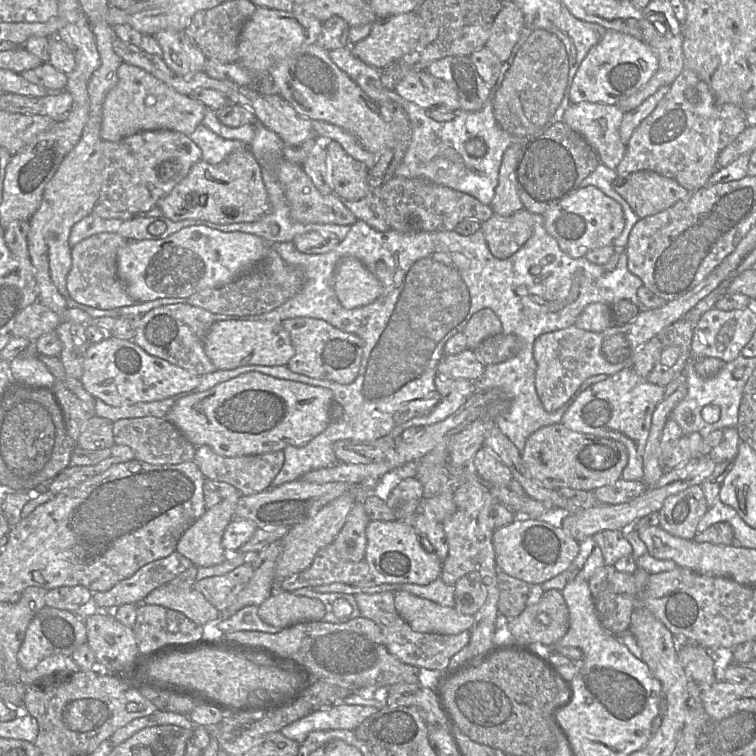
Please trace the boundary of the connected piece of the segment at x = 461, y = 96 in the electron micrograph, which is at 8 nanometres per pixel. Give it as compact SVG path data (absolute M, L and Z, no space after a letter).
M447 56L432 62L428 73L450 84L457 92L460 110L474 112L485 104L490 89L467 56Z

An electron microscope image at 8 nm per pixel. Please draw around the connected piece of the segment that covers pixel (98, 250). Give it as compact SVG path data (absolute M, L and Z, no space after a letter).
M98 233L71 248L71 268L66 278L68 295L74 301L97 309L116 309L137 302L128 294L117 271L118 250L127 242L116 233Z

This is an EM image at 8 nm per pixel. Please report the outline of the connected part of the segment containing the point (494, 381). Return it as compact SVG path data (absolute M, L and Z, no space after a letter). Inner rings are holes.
M532 214L532 218L531 237L506 259L498 259L491 254L480 229L468 236L455 231L401 233L389 229L379 232L359 219L350 226L345 238L327 253L305 254L293 242L270 243L270 249L301 272L303 284L300 290L270 312L245 316L214 314L215 321L282 322L290 318L308 317L324 320L341 331L355 334L363 340L364 347L359 373L352 383L340 384L311 378L292 372L286 365L246 365L203 375L200 377L200 384L191 390L192 393L183 392L164 400L113 407L96 399L95 416L112 422L146 416L165 418L181 398L204 392L219 383L253 371L329 389L334 394L334 400L343 406L342 418L331 422L306 445L287 446L283 449L284 464L270 486L277 487L297 480L309 471L338 463L333 449L338 440L374 441L389 435L396 426L429 413L441 399L435 385L435 376L437 366L445 356L446 341L461 332L474 313L490 308L501 321L502 333L519 336L524 346L515 357L505 362L485 365L483 374L474 382L475 391L499 388L509 398L509 411L498 416L494 424L522 452L532 433L541 427L561 423L564 413L580 393L608 377L598 374L587 378L562 407L554 412L547 412L535 389L537 364L533 350L536 338L574 325L590 303L610 305L615 300L626 299L637 305L640 311L646 309L637 296L637 290L643 282L628 270L625 250L620 253L616 267L605 273L602 265L590 262L585 256L568 256L546 231L543 216ZM345 257L360 260L380 281L382 293L372 303L346 309L339 302L334 289L335 269Z

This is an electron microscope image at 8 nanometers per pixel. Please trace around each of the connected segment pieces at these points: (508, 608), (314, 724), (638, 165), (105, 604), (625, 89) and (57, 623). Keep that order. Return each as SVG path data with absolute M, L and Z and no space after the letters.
M498 568L496 574L499 588L498 612L509 619L537 603L544 593L540 584L527 583L509 576Z
M341 704L330 709L320 709L280 731L285 737L301 744L313 731L352 730L379 709L373 706Z
M684 68L670 84L669 92L655 109L639 124L626 145L626 152L615 168L617 175L637 171L652 171L672 178L690 193L706 186L709 178L717 171L717 157L746 127L745 111L734 104L717 104L709 86L697 74Z
M175 550L165 558L144 565L110 590L94 592L92 602L104 611L113 611L124 604L142 604L150 592L168 584L191 566L193 563Z
M606 30L602 39L585 56L573 79L569 101L618 104L645 85L658 69L658 58L643 40L614 30Z
M44 606L31 620L24 641L18 652L18 662L22 670L34 669L44 658L52 655L72 656L80 645L86 643L85 622L76 613Z

